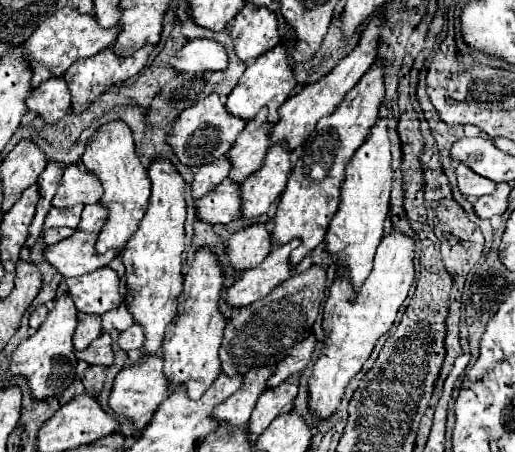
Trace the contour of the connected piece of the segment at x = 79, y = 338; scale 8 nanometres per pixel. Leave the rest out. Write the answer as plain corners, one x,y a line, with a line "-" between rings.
79,314
79,326
73,336
75,350
85,350
97,336
101,336
101,316

